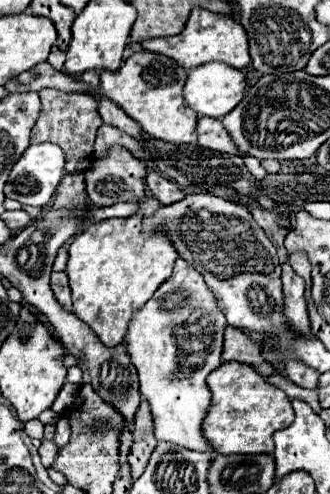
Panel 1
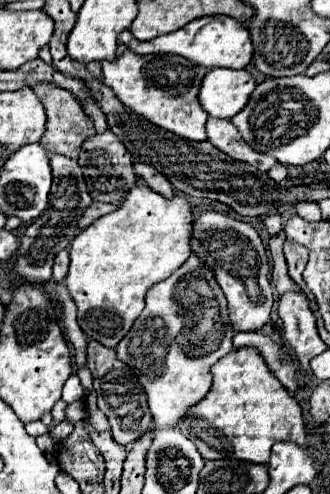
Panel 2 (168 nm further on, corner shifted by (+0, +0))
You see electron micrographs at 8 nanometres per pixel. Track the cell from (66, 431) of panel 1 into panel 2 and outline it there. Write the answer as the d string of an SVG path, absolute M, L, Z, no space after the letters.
M73 401L73 403L69 403L67 409L65 409L65 421L71 423L71 425L75 425L77 421L83 419L83 413L85 413L83 403L81 403L81 401Z

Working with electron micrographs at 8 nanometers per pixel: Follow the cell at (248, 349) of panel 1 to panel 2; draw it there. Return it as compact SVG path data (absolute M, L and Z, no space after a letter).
M235 333L233 337L233 349L243 349L243 347L255 347L259 351L259 355L263 355L267 367L271 369L271 373L283 383L283 387L287 387L289 391L297 389L297 365L293 363L293 359L285 353L285 349L277 343L273 343L269 337L261 335L261 333Z

